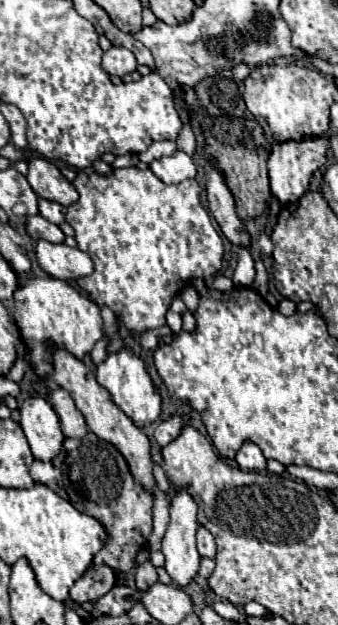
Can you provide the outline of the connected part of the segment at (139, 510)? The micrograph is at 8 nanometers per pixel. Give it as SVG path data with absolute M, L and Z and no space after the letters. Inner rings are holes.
M92 433L84 439L66 439L62 451L48 463L34 461L30 467L30 477L42 483L60 497L66 497L78 511L100 521L108 533L106 545L94 555L94 565L110 565L116 575L128 573L136 555L148 541L152 533L152 497L134 483L128 463L116 451L114 445L100 441Z

